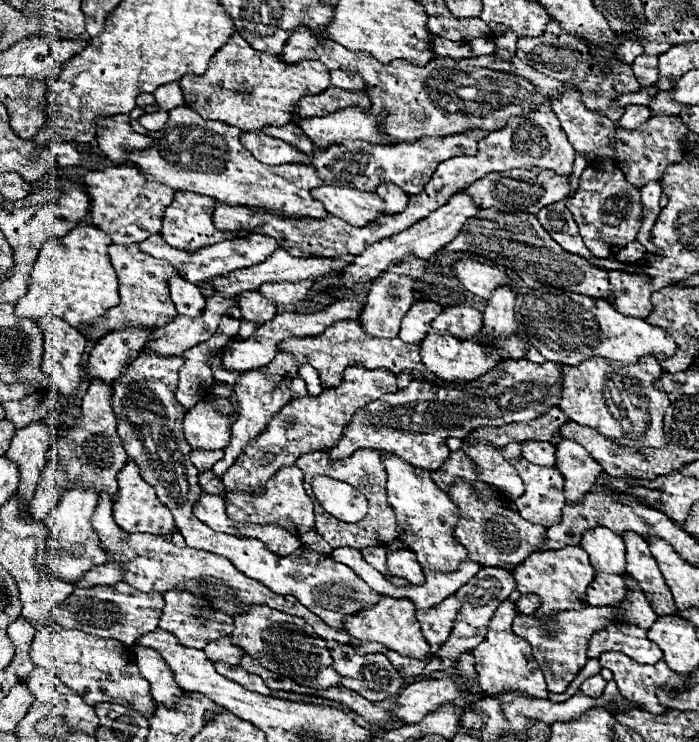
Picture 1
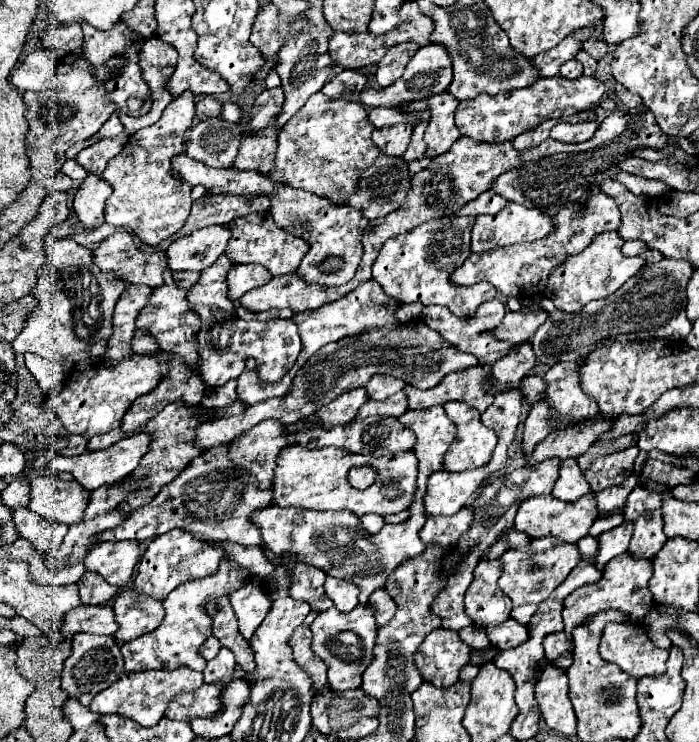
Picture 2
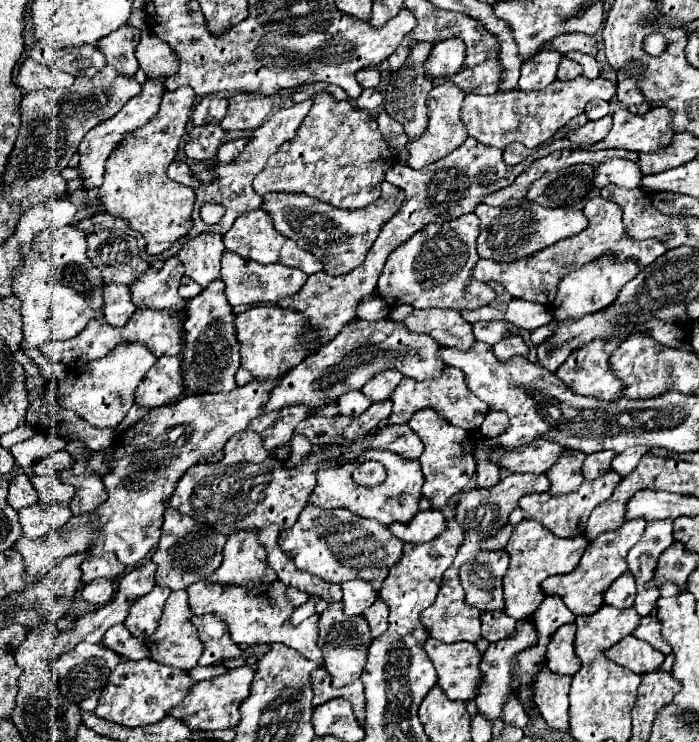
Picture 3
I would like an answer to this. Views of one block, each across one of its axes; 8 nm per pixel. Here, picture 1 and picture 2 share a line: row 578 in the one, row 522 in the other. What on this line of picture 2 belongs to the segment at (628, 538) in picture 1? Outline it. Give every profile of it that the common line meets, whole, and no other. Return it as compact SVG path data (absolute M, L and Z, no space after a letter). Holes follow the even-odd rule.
M644 512L636 522L634 522L636 530L634 536L630 540L630 548L628 552L634 558L646 558L652 560L654 554L658 552L658 548L662 548L662 544L666 544L666 534L662 532L664 524L662 524L662 512Z

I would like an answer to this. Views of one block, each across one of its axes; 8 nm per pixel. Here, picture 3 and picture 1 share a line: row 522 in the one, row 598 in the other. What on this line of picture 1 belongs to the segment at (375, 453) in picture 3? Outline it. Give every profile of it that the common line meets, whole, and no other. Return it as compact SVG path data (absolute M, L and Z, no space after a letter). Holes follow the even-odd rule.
M382 596L380 602L368 610L360 610L356 616L350 616L344 622L344 630L364 642L384 644L388 650L394 650L402 656L414 656L414 660L426 660L430 656L430 646L422 640L422 630L418 628L418 620L414 620L416 608L410 600L394 600L390 596Z

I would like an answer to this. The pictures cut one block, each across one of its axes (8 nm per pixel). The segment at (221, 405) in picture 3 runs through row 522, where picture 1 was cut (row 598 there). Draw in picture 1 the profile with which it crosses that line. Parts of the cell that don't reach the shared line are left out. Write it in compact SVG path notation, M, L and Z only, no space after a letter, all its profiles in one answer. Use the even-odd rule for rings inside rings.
M118 582L112 588L74 588L74 592L66 598L66 604L50 612L50 620L70 630L82 630L86 634L94 634L100 638L114 638L126 646L132 646L142 636L158 628L162 608L164 608L162 594L158 592L144 594L130 588L124 582Z

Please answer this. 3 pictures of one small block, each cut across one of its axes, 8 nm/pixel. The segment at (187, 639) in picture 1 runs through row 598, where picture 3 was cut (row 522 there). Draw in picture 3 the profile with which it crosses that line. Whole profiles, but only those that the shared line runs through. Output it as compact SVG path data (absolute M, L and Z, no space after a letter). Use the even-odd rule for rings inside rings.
M166 500L164 506L164 526L162 526L162 538L152 554L152 560L158 564L156 570L156 584L168 586L170 590L186 590L190 584L206 580L210 574L218 570L222 564L222 550L226 544L226 536L210 528L208 524L198 524L190 516L180 516L180 512L174 512L170 508L170 502Z

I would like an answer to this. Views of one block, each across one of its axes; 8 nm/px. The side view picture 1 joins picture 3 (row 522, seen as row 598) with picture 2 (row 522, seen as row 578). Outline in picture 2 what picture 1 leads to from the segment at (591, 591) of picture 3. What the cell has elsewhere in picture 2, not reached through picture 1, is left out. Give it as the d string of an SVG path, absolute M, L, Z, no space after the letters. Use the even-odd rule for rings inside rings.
M624 522L622 526L614 528L614 530L608 530L604 534L598 536L598 556L594 558L594 566L604 572L606 564L628 552L628 544L630 544L630 538L632 538L632 532L634 532L634 522Z

